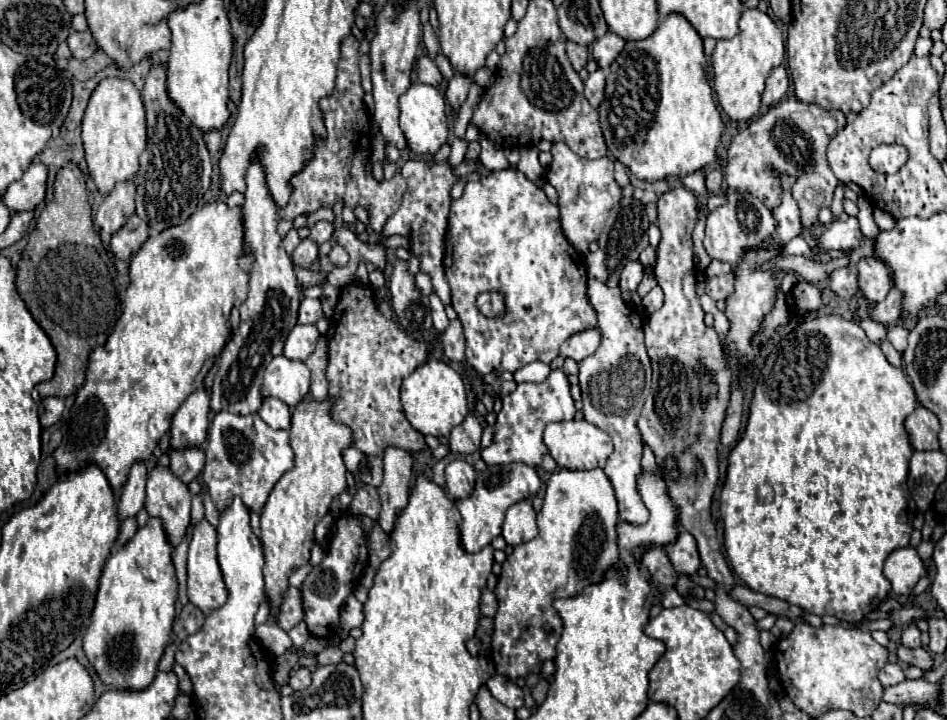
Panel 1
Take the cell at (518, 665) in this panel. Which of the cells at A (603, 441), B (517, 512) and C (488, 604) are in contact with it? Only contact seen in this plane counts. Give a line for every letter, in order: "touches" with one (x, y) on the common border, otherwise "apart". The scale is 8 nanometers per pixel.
A: touches (580, 470)
B: touches (536, 534)
C: touches (497, 602)

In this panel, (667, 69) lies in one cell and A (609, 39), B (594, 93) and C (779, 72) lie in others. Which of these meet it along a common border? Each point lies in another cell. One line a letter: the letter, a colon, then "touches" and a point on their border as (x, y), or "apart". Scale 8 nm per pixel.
A: touches (616, 56)
B: touches (604, 89)
C: apart

